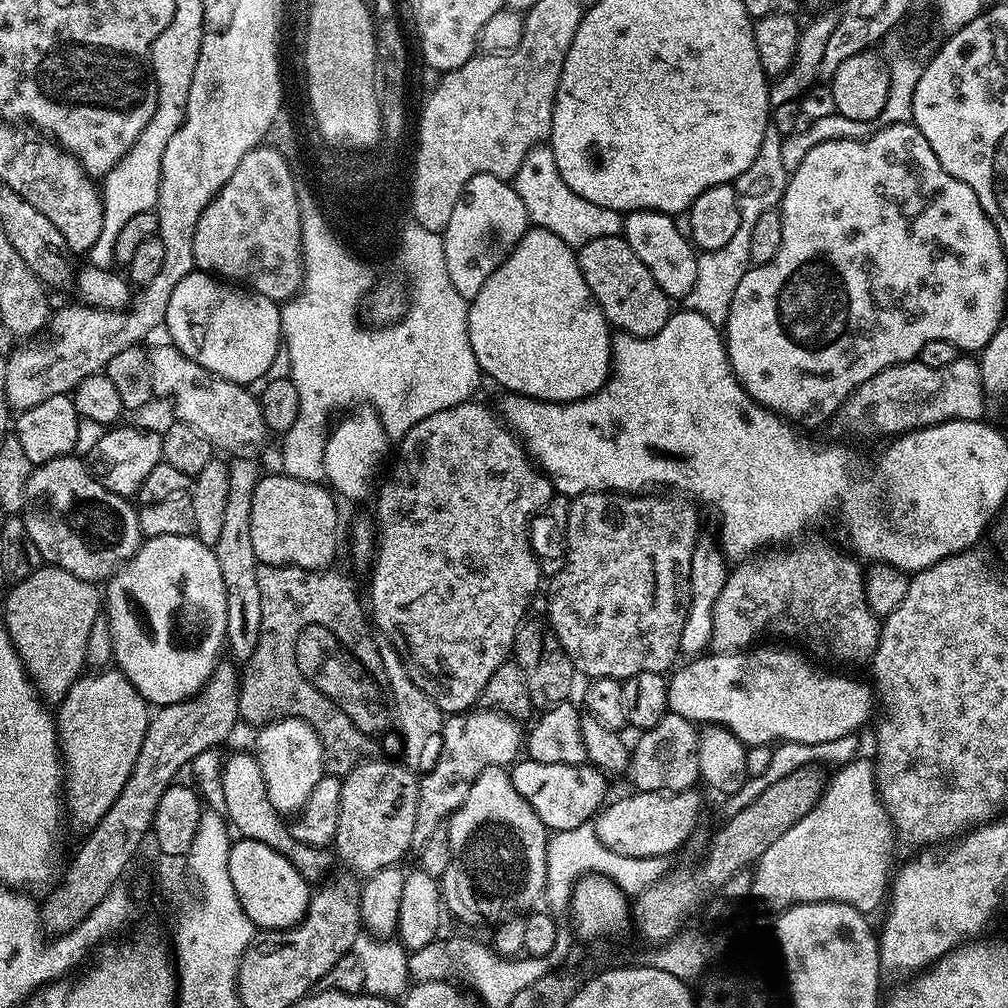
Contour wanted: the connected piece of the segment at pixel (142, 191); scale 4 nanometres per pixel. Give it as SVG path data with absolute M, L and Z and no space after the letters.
M127 152L113 168L102 177L102 199L104 217L102 232L98 234L98 242L94 242L91 251L91 267L104 268L104 252L108 252L108 240L118 238L122 226L134 218L134 214L142 214L155 209L158 190L160 189L160 152Z

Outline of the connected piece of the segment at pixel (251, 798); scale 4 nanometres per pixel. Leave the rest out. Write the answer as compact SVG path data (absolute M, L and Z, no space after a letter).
M236 752L223 761L222 794L226 794L226 819L233 829L240 831L239 835L246 840L262 842L278 854L282 854L309 882L323 879L326 868L334 861L334 856L328 848L315 848L304 842L298 842L292 836L289 827L282 824L281 815L277 812L266 794L266 782L262 778L260 764L255 755L249 752Z

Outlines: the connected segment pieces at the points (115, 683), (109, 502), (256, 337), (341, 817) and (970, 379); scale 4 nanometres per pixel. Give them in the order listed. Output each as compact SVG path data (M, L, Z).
M96 670L91 674L81 675L79 680L70 686L70 690L59 701L60 713L55 713L56 735L60 738L60 755L64 762L64 802L70 824L81 828L87 834L110 806L114 806L114 798L122 794L122 786L126 786L126 778L130 778L130 770L134 770L134 762L138 762L138 750L142 750L142 738L146 738L150 705L141 692L133 686L123 672L119 670Z
M69 454L33 467L22 519L45 565L66 570L74 578L104 582L128 563L142 543L140 514L132 504L131 499L106 490L79 455Z
M193 270L174 286L163 327L168 328L167 339L198 366L235 384L252 386L255 380L263 381L269 375L276 355L281 355L280 310L277 301L262 294Z
M369 758L343 777L334 852L339 859L340 856L344 859L346 867L353 868L348 870L361 872L364 878L399 865L399 860L414 848L412 839L416 829L420 781L417 773L410 771L403 762L396 761L395 764L384 759Z
M957 358L950 366L931 368L918 362L896 364L874 374L849 394L842 417L852 432L860 436L895 438L915 428L928 428L948 420L979 420L985 414L986 397L980 366L975 359Z

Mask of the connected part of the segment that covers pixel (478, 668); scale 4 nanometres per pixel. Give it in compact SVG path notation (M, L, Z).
M465 402L458 406L450 406L446 410L438 410L438 414L430 414L430 418L422 418L422 422L418 422L418 426L414 426L409 432L401 438L398 442L400 448L396 452L396 461L392 464L392 473L384 480L384 485L380 488L380 493L375 493L376 498L376 516L374 515L374 524L378 529L378 539L374 549L374 563L372 568L372 610L370 606L370 620L374 625L375 631L387 643L391 644L396 649L396 653L402 658L402 662L406 666L406 674L410 678L410 682L414 682L414 686L418 686L418 690L422 690L422 694L430 694L432 701L441 708L446 714L455 714L458 712L469 711L473 707L472 704L481 699L484 695L484 687L486 682L490 682L490 674L494 674L494 670L498 670L498 666L502 666L505 660L509 659L512 652L512 644L516 640L516 629L520 627L522 621L525 619L524 607L528 604L528 596L532 596L536 592L536 587L539 586L540 580L542 581L542 573L538 562L532 553L532 547L528 541L528 523L532 521L532 515L539 510L542 506L546 506L546 502L554 494L554 489L547 476L543 471L534 463L531 456L528 455L523 443L518 439L515 432L504 423L503 419L495 411L492 412L484 404L476 404L477 402Z

